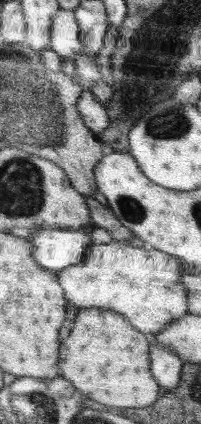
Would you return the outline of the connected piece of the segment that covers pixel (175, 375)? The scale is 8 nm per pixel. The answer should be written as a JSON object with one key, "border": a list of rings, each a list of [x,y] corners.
{"border":[[[152,334],[147,338],[151,342],[151,374],[160,388],[175,388],[183,370],[182,360],[172,350],[156,345]]]}

